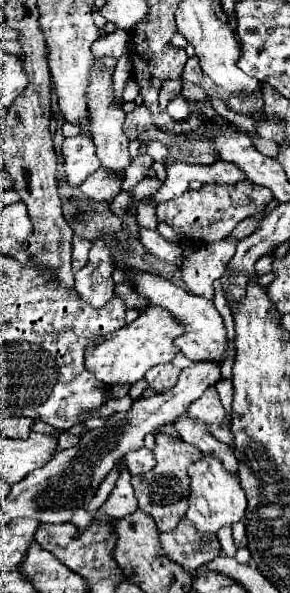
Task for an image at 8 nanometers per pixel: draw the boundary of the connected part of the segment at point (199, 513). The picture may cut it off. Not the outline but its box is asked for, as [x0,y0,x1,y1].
[187,452,247,532]

